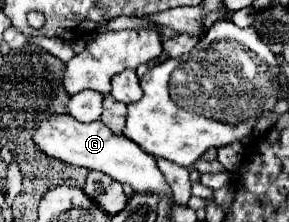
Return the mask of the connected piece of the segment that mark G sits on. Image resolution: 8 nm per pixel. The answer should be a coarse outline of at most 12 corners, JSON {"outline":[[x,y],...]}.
{"outline":[[100,120],[36,124],[42,154],[170,194],[156,160]]}

